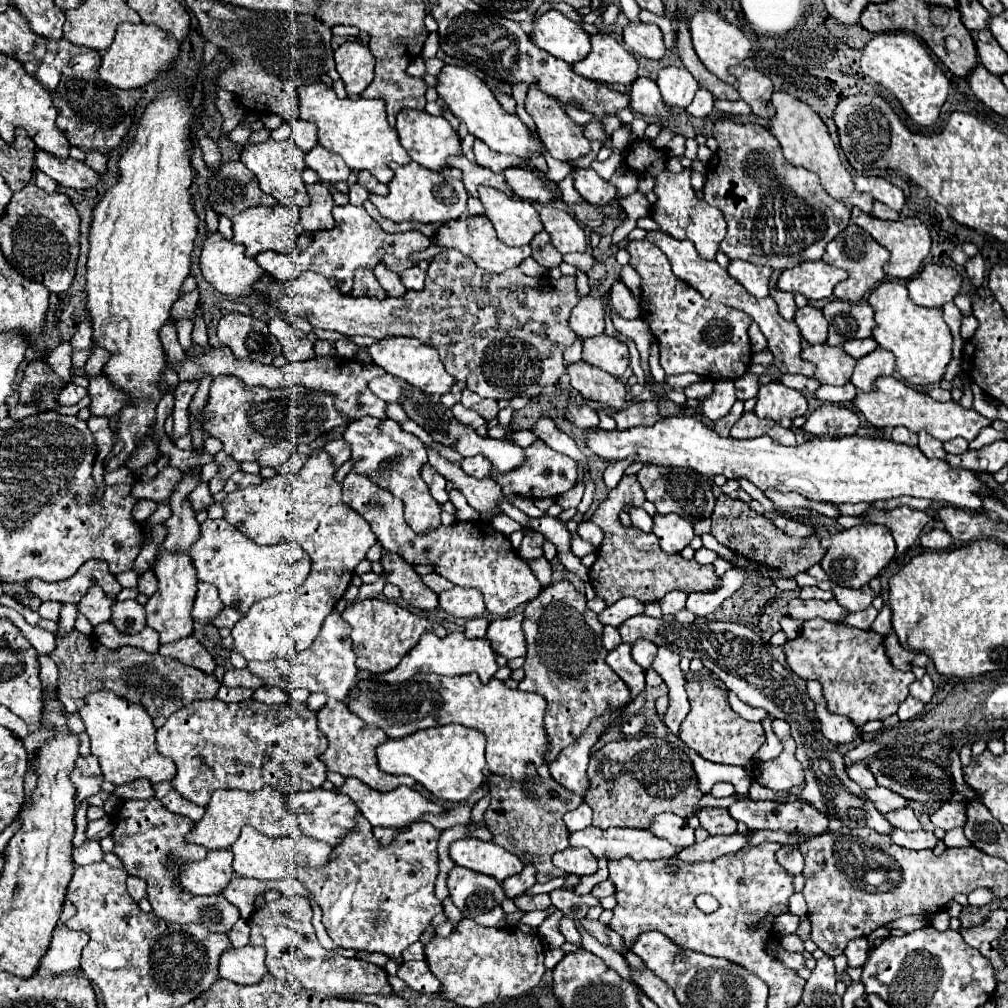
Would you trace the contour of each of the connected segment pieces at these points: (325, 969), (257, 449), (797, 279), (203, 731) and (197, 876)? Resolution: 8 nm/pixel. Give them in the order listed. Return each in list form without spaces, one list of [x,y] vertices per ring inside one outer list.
[[[281,896],[275,902],[267,902],[265,906],[261,906],[259,910],[255,910],[249,918],[249,928],[251,928],[251,946],[263,946],[267,950],[267,968],[269,974],[281,980],[289,980],[289,976],[293,980],[299,980],[303,984],[303,988],[313,990],[313,994],[319,996],[327,996],[327,998],[345,998],[345,996],[361,996],[361,994],[383,994],[383,996],[391,996],[391,984],[387,980],[387,972],[371,962],[365,962],[361,958],[343,958],[341,954],[337,954],[335,950],[325,950],[315,936],[313,924],[313,908],[309,904],[309,898],[305,896]]]
[[[215,376],[211,382],[209,402],[213,402],[213,426],[209,426],[209,430],[213,430],[213,438],[223,442],[223,450],[237,462],[257,462],[259,466],[271,468],[279,468],[295,452],[297,444],[313,442],[323,432],[347,424],[345,418],[333,410],[333,398],[329,398],[329,394],[307,390],[305,396],[303,386],[269,390],[265,386],[247,386],[235,376]]]
[[[817,260],[783,270],[777,288],[793,294],[803,294],[809,300],[821,300],[821,298],[829,298],[833,294],[835,284],[845,278],[847,278],[845,270],[833,268],[823,260]]]
[[[217,698],[213,700],[195,700],[191,702],[189,706],[185,706],[183,710],[177,710],[175,714],[171,714],[167,718],[167,722],[157,730],[157,750],[163,754],[163,756],[169,756],[175,766],[177,766],[177,774],[175,778],[171,780],[173,782],[173,788],[189,802],[197,804],[197,806],[207,806],[213,790],[217,788],[237,788],[237,790],[247,790],[247,792],[255,792],[255,790],[261,790],[263,786],[273,786],[275,790],[279,790],[281,794],[295,794],[295,792],[301,792],[301,790],[313,790],[313,788],[319,788],[325,780],[327,780],[327,768],[325,764],[321,762],[321,754],[325,752],[327,748],[327,738],[321,734],[319,726],[317,726],[317,714],[313,710],[307,708],[305,702],[285,702],[281,706],[267,706],[263,702],[257,702],[255,698],[249,698],[249,700],[243,700],[243,702],[237,702],[237,704],[229,704],[229,702],[221,702]]]
[[[211,850],[205,860],[181,870],[181,888],[191,894],[221,894],[233,878],[233,854],[229,850]]]

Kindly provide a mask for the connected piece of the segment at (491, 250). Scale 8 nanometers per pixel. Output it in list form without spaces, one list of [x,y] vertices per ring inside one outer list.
[[[483,214],[481,216],[461,216],[457,220],[449,220],[449,222],[441,224],[441,226],[437,226],[435,234],[431,236],[431,244],[437,244],[437,246],[447,248],[447,250],[455,248],[461,254],[469,256],[479,268],[495,272],[495,274],[501,274],[507,268],[519,266],[521,260],[531,256],[531,248],[529,246],[507,246],[507,244],[503,244],[495,236],[495,230],[493,230],[491,222]]]

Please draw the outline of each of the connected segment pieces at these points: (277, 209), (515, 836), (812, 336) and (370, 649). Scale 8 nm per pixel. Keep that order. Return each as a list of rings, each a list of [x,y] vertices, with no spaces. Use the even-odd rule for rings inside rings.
[[[255,206],[249,210],[243,210],[241,214],[235,214],[233,218],[233,240],[243,244],[247,250],[245,254],[249,258],[255,258],[257,254],[265,252],[265,250],[273,250],[273,252],[289,252],[295,246],[297,240],[297,232],[295,232],[295,224],[299,222],[299,208],[297,206]]]
[[[489,776],[489,790],[491,804],[485,812],[485,824],[495,836],[493,842],[519,856],[521,862],[533,862],[537,868],[537,880],[543,882],[543,868],[555,868],[551,862],[551,854],[567,846],[569,832],[563,824],[563,814],[577,808],[583,802],[583,798],[561,790],[561,786],[553,782],[553,778],[539,776],[535,776],[529,782],[509,782],[509,778]],[[525,790],[535,792],[537,798],[527,798]]]
[[[805,306],[795,312],[795,322],[801,330],[801,336],[809,344],[825,344],[827,338],[827,322],[821,314],[819,308],[815,306]]]
[[[373,598],[363,600],[357,604],[351,604],[343,610],[343,620],[353,628],[353,650],[357,654],[357,668],[367,672],[389,672],[393,666],[399,664],[399,660],[419,642],[423,632],[437,632],[439,636],[447,636],[447,630],[439,624],[433,624],[425,616],[413,614],[401,606],[397,606],[391,600]]]

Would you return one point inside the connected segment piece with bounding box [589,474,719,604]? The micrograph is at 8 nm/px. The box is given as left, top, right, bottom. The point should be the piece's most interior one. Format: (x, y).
(629, 563)

